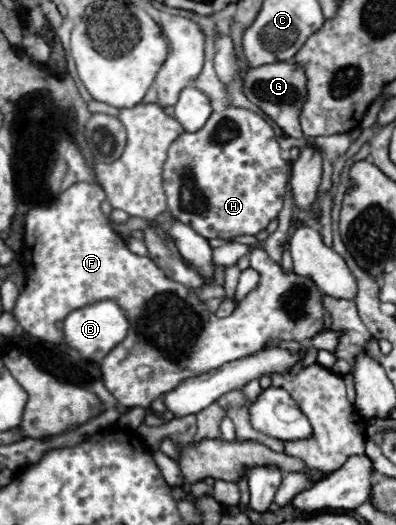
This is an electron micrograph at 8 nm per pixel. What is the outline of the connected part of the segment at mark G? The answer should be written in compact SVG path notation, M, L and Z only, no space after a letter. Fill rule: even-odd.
M288 61L260 65L260 67L248 69L242 81L244 81L244 95L248 97L250 103L260 107L286 135L296 137L296 139L302 137L298 115L300 115L300 105L304 101L306 81L304 81L304 69L300 69L300 65L288 63Z

